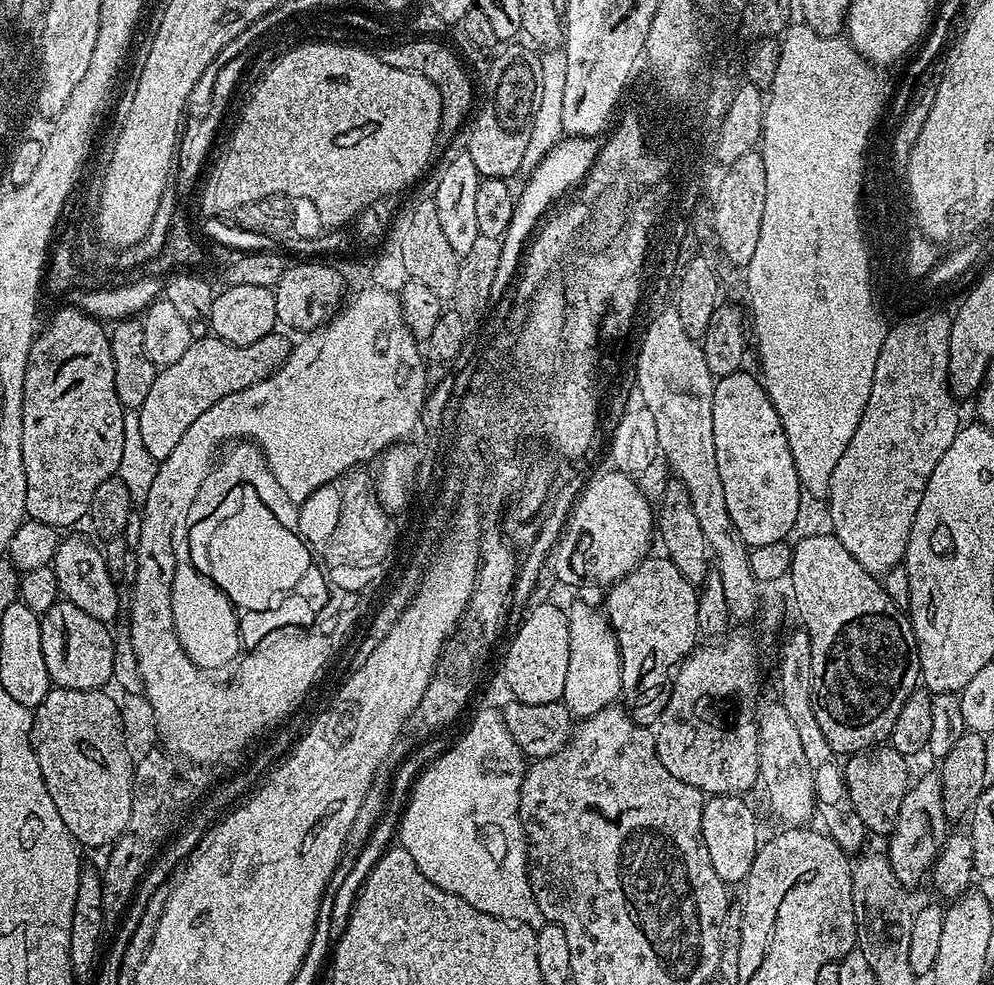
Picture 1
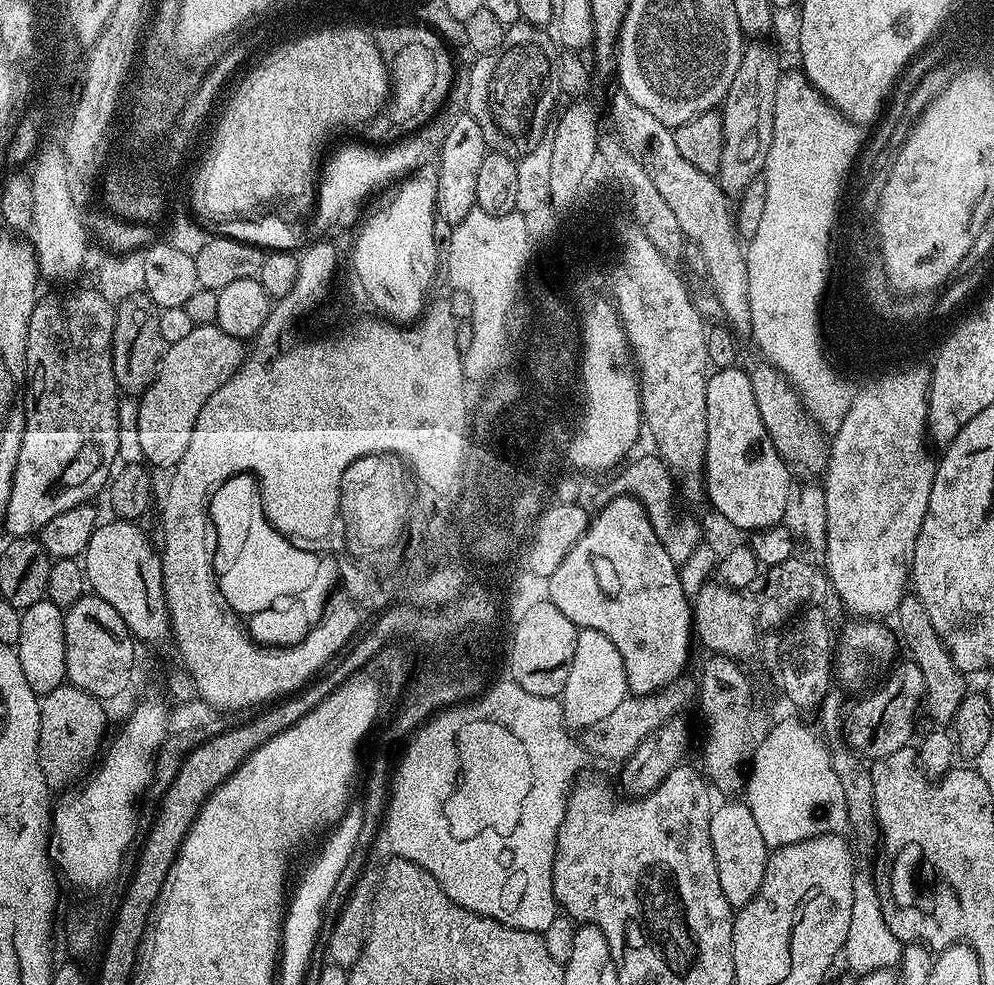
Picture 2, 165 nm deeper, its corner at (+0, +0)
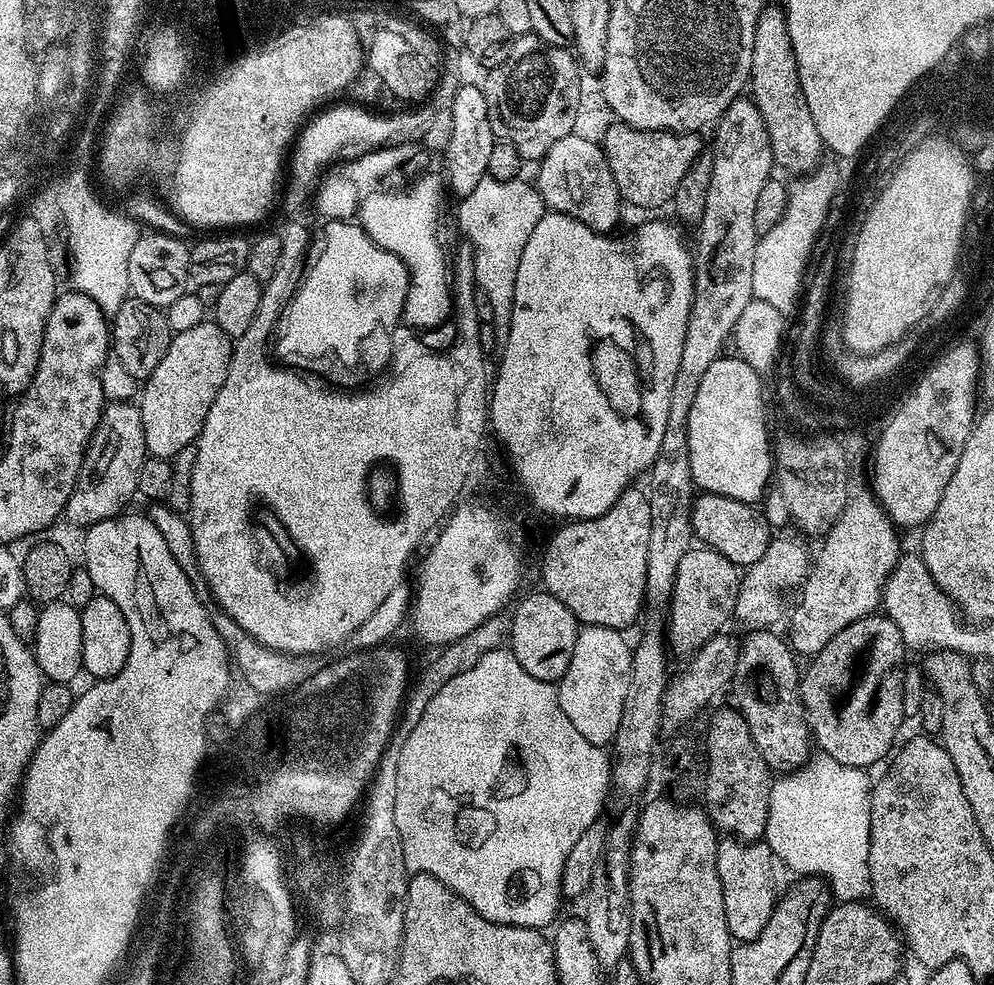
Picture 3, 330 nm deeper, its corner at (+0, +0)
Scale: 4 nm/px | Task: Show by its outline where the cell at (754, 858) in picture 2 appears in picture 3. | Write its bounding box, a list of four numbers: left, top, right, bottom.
[716,838,778,941]

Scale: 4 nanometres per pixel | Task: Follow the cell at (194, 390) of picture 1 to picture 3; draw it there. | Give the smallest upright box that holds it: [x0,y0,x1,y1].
[138,322,233,460]

